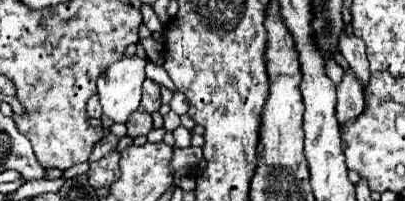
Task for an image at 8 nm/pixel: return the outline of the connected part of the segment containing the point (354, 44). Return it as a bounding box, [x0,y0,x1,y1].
[338,32,370,84]

